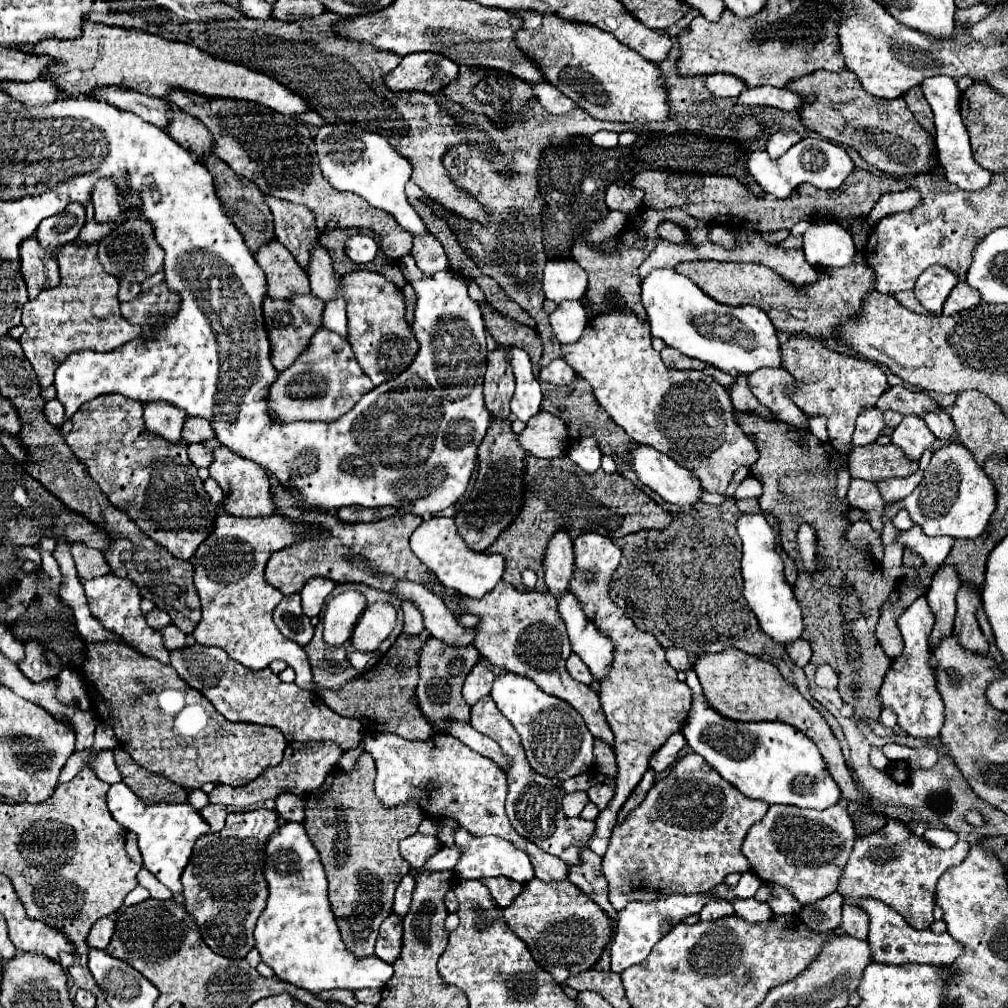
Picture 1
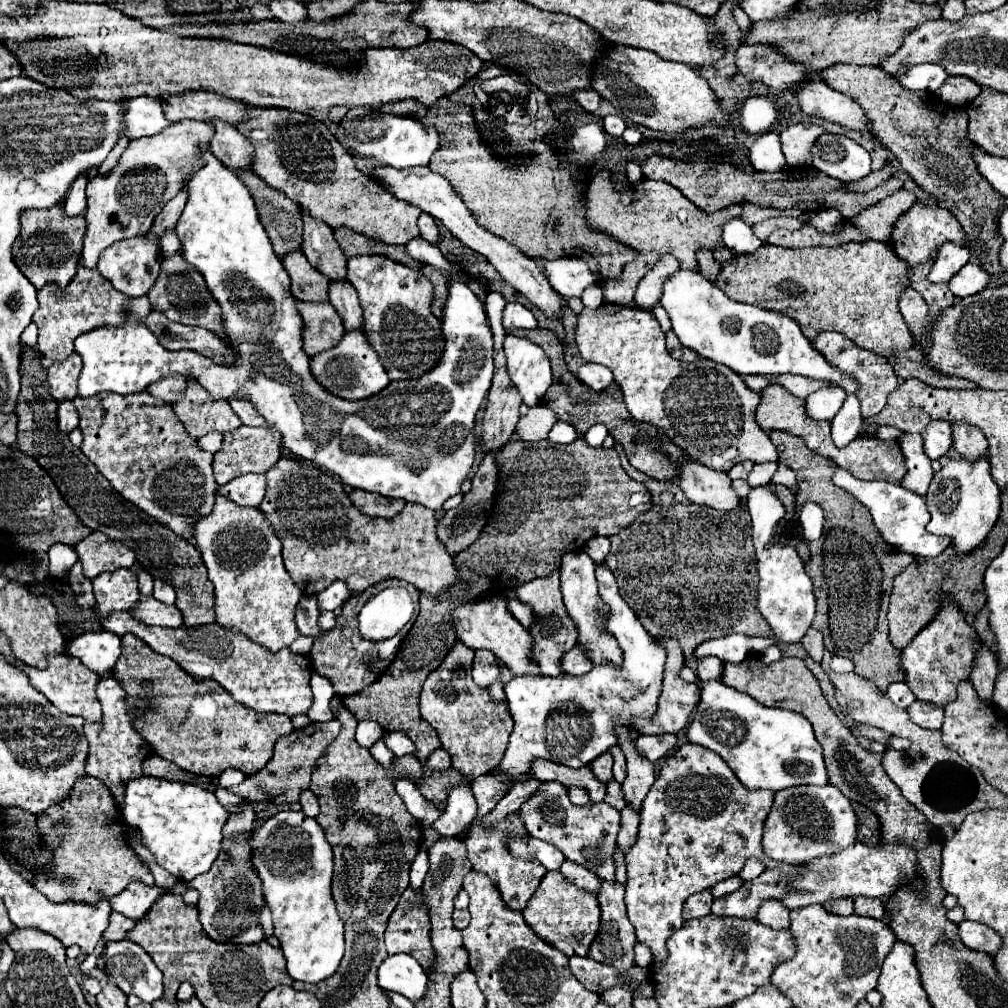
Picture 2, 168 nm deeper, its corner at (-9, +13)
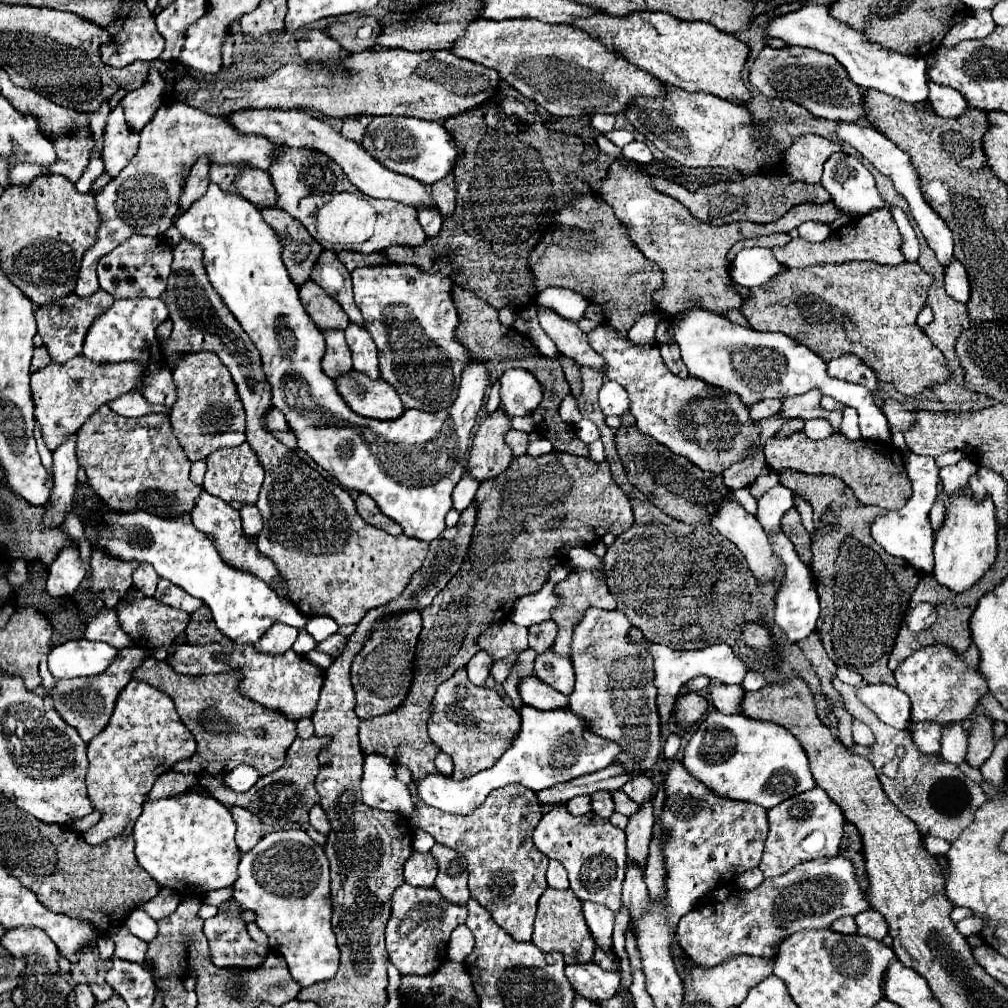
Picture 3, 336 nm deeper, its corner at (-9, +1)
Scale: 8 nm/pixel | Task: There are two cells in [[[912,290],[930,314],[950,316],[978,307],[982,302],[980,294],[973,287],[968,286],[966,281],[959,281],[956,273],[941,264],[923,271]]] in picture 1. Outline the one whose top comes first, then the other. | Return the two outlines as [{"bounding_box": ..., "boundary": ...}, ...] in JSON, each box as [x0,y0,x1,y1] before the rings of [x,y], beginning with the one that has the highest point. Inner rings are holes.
[{"bounding_box":[915,264,959,314],"boundary":[[[936,264],[928,267],[915,282],[915,297],[930,314],[942,314],[943,305],[951,290],[959,281],[959,276],[948,267]]]},{"bounding_box":[942,281,981,316],"boundary":[[[958,281],[957,285],[953,287],[951,293],[947,296],[942,314],[950,316],[959,311],[973,309],[978,307],[981,302],[980,294],[973,287],[968,286],[966,281]]]}]

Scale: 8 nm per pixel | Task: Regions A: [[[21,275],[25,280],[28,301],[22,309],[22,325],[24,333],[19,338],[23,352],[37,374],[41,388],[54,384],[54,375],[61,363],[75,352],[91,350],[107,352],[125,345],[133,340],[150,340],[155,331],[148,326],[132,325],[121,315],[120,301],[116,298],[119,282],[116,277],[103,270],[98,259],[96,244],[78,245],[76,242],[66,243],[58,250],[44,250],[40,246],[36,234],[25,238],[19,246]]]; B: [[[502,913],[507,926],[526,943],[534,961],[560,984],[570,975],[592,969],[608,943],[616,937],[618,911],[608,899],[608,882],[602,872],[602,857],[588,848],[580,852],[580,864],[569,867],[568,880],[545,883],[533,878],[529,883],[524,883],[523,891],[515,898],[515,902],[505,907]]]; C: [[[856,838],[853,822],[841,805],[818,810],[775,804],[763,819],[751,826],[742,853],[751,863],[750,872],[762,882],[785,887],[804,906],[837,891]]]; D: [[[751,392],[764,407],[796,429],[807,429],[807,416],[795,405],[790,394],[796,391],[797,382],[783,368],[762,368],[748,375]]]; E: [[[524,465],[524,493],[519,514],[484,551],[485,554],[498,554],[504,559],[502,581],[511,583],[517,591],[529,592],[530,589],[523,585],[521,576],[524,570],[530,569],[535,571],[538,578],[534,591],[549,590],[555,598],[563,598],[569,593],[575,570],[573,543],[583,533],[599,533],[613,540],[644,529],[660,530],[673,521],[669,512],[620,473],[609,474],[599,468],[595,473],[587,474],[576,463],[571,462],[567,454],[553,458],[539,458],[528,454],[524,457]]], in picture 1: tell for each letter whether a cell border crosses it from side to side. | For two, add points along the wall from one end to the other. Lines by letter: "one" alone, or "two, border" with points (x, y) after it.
A: two, border (59, 249), (57, 254), (59, 282), (54, 287), (46, 288), (34, 298), (28, 300)
B: two, border (568, 879), (582, 890), (609, 919), (611, 940)
C: one
D: one
E: two, border (573, 542), (567, 532), (560, 528), (546, 544), (543, 555), (543, 580), (548, 589)

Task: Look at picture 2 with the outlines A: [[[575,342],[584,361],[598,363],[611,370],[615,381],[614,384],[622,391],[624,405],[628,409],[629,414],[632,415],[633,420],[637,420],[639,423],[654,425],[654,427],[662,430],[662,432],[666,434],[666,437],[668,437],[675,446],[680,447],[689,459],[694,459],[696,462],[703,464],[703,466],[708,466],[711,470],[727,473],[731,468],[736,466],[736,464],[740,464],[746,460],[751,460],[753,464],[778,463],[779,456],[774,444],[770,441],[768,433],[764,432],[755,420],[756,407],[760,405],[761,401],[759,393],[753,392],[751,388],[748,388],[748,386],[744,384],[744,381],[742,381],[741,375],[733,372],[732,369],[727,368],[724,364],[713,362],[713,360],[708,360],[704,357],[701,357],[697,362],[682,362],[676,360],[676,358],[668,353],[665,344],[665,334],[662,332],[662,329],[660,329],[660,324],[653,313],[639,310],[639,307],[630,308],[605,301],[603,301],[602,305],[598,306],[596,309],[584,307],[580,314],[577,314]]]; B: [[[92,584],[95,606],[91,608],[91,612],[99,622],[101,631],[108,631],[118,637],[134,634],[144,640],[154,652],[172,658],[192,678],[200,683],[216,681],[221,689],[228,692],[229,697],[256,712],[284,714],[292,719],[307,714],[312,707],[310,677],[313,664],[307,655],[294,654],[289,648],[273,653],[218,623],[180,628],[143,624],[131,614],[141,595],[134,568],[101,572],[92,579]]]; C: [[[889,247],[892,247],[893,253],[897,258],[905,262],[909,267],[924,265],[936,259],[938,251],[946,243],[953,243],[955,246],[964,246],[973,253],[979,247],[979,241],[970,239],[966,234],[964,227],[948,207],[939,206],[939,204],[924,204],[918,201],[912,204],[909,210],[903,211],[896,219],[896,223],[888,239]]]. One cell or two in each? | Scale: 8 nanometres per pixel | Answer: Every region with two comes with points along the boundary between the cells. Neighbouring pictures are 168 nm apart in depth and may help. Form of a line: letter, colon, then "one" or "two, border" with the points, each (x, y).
A: one
B: two, border (95, 605), (102, 614), (111, 610), (130, 611)
C: one

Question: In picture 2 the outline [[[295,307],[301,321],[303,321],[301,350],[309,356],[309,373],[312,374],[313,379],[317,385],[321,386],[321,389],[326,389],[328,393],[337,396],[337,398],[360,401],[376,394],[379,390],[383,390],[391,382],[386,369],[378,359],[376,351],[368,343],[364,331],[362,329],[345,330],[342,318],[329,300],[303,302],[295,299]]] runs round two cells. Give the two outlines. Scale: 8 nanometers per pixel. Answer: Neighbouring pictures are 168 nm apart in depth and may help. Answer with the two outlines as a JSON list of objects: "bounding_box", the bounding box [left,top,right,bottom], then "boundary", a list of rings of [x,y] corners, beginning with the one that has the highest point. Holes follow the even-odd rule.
[{"bounding_box":[295,299,345,357],"boundary":[[[295,299],[295,307],[301,321],[303,321],[303,327],[301,327],[301,350],[306,355],[312,357],[315,354],[324,352],[324,350],[336,346],[336,343],[341,340],[345,331],[343,320],[329,300],[303,302]]]},{"bounding_box":[309,329,391,401],"boundary":[[[362,329],[345,330],[336,346],[309,357],[309,373],[321,389],[326,389],[337,398],[351,401],[369,398],[391,382]]]}]

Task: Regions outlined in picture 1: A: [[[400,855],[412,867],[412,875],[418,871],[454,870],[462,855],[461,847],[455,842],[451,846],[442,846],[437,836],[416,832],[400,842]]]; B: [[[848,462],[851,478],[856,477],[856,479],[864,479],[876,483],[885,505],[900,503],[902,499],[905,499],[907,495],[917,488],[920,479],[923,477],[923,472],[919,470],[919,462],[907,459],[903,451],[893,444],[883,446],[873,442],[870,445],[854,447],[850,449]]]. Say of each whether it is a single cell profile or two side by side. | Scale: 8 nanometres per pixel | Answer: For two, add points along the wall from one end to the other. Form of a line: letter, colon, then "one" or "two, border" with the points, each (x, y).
A: two, border (441, 845), (440, 849), (421, 867), (412, 869)
B: two, border (918, 470), (904, 477), (881, 480), (877, 484)

